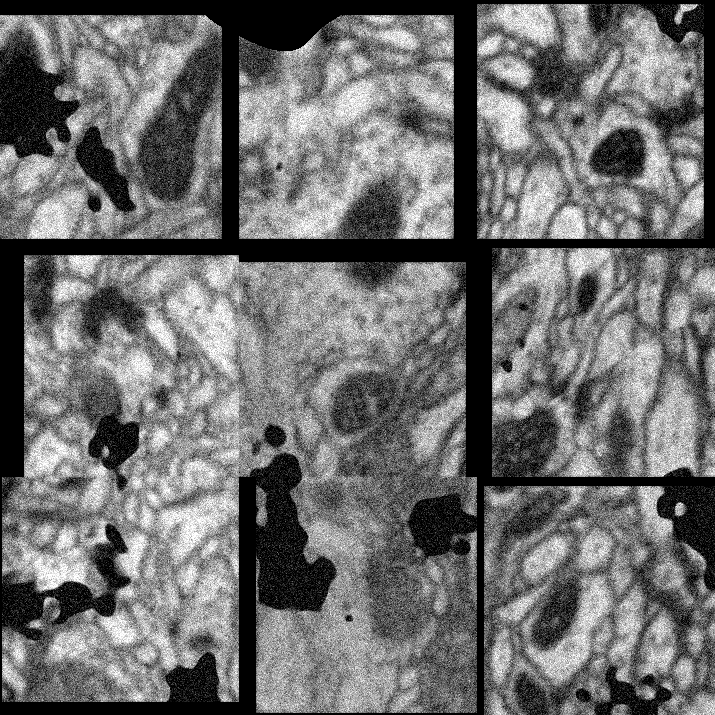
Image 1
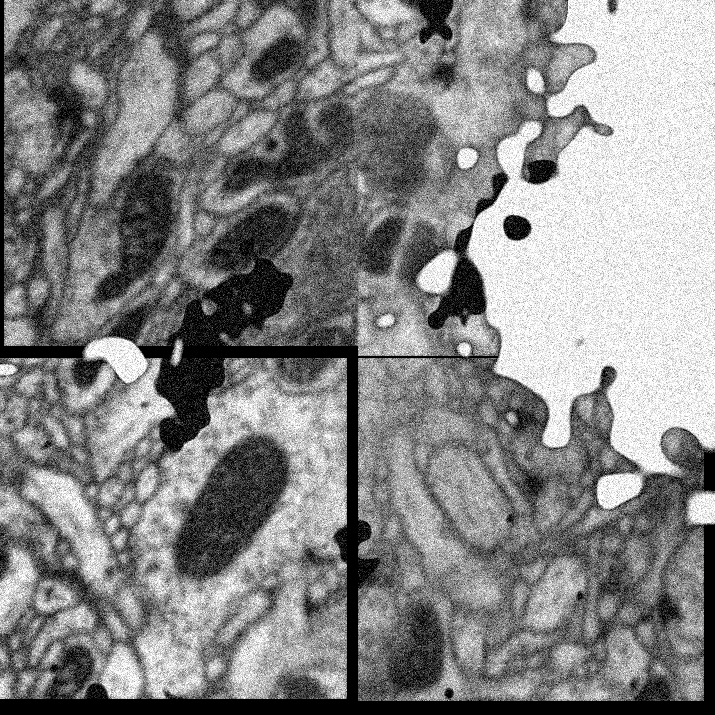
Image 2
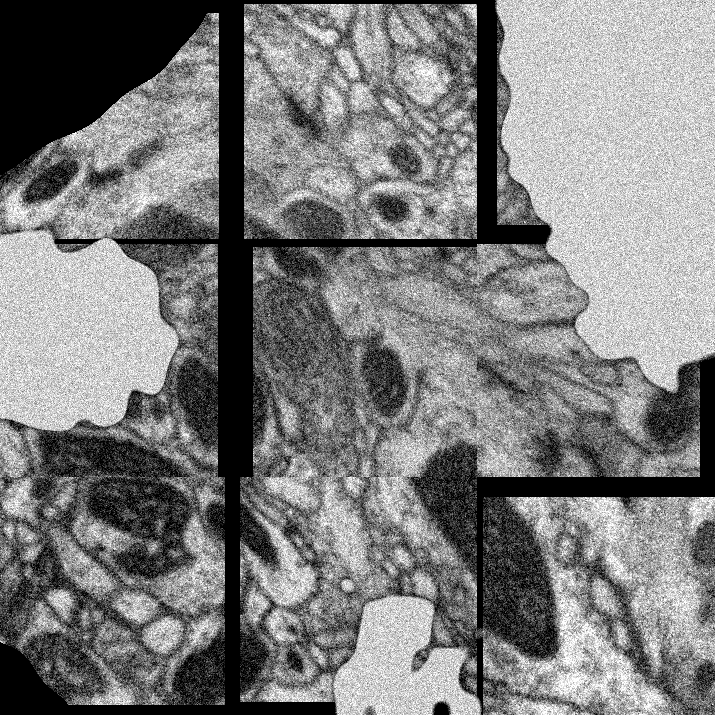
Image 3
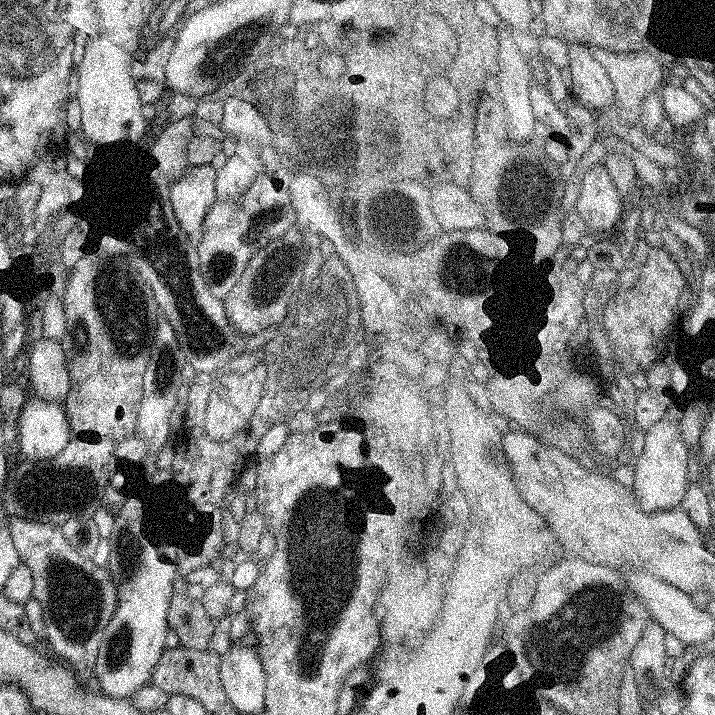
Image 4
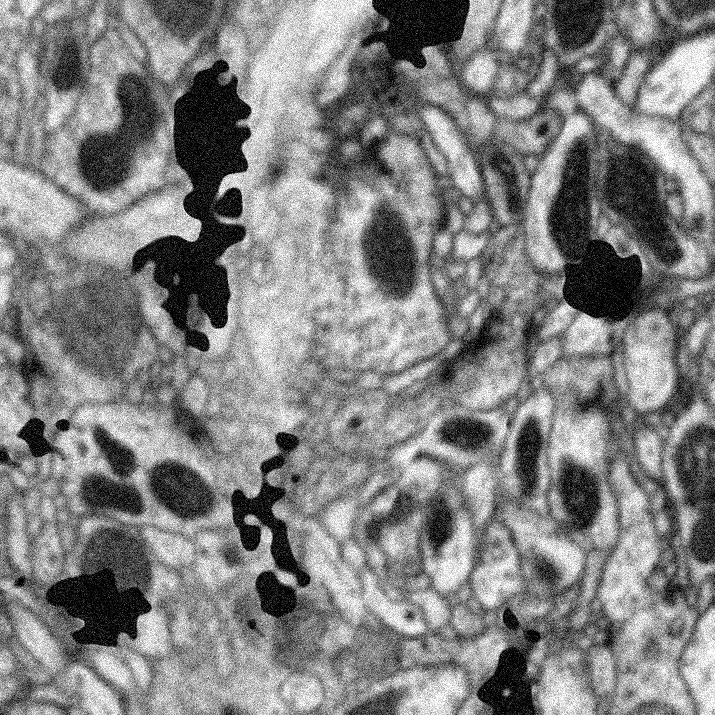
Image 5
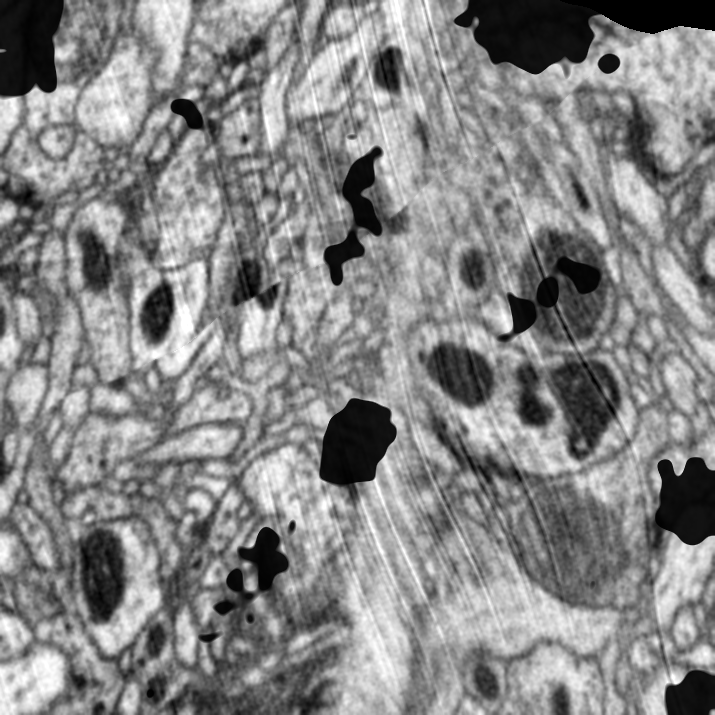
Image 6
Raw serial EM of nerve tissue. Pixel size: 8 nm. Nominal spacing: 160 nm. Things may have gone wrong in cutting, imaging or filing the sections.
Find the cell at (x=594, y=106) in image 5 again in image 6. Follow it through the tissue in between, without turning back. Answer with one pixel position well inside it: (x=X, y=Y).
(x=3, y=633)

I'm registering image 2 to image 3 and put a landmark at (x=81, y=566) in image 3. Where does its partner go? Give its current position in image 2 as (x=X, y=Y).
(x=70, y=195)

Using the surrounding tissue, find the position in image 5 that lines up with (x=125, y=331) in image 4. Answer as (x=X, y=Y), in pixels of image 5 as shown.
(x=568, y=453)

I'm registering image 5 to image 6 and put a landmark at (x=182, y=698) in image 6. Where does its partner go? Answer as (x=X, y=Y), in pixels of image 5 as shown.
(x=470, y=134)

